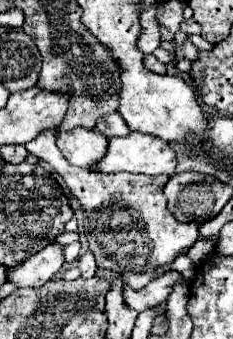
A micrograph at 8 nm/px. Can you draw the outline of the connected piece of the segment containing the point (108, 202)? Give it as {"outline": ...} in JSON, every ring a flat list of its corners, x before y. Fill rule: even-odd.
{"outline":[[44,130,38,138,24,144,28,154,50,164,66,182,72,196,80,202,84,218,78,226,88,238,90,250,100,268,124,268,124,280,140,290,152,280,152,270,158,266,172,264,174,258,186,246,198,240,198,224,178,222,174,214,166,208,166,198,162,194,168,176,146,176,146,174,100,174,88,172,66,162,56,146,56,132]]}

